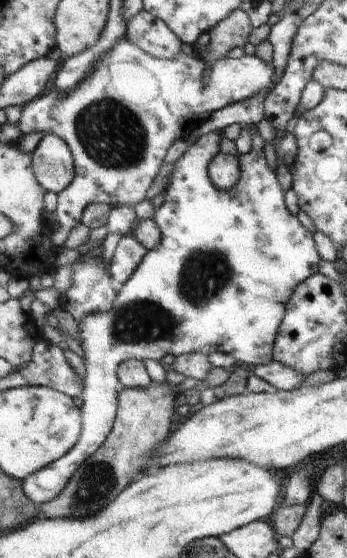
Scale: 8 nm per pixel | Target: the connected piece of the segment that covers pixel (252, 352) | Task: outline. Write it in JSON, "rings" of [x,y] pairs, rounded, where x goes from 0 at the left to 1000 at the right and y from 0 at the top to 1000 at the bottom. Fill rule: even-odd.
{"rings":[[[738,226],[723,228],[726,235],[726,258],[723,269],[715,276],[695,276],[686,283],[689,299],[695,301],[692,323],[680,328],[680,333],[663,337],[663,341],[628,341],[608,326],[605,319],[605,290],[628,274],[634,274],[634,249],[646,246],[643,237],[611,237],[611,240],[594,240],[594,244],[573,244],[565,247],[562,256],[553,256],[536,274],[522,280],[501,296],[496,314],[487,319],[487,332],[473,342],[476,358],[473,364],[450,376],[444,391],[461,403],[461,416],[467,427],[455,443],[432,448],[427,459],[415,462],[415,470],[403,475],[403,480],[392,484],[392,491],[354,513],[329,541],[329,552],[311,556],[311,559],[277,559],[277,563],[259,563],[248,566],[236,577],[225,582],[225,602],[245,627],[245,647],[251,652],[248,670],[248,699],[242,699],[239,724],[239,756],[242,774],[231,792],[219,797],[216,805],[207,805],[184,821],[161,826],[156,833],[138,835],[112,842],[110,848],[92,849],[72,862],[75,885],[112,907],[161,896],[193,876],[196,867],[207,857],[216,855],[219,846],[242,835],[242,828],[254,828],[254,823],[288,806],[317,778],[323,778],[331,767],[331,756],[343,746],[343,710],[346,710],[346,686],[352,685],[343,676],[343,659],[357,647],[380,643],[441,642],[458,645],[484,634],[490,638],[519,638],[522,634],[594,634],[605,633],[657,633],[674,638],[674,645],[686,645],[686,654],[712,656],[718,661],[744,656],[772,652],[784,647],[784,631],[793,627],[793,611],[804,599],[804,584],[816,577],[816,568],[824,566],[827,547],[836,543],[839,532],[847,530],[850,518],[859,516],[873,504],[885,498],[905,495],[919,487],[919,475],[928,468],[928,459],[919,455],[916,443],[908,439],[908,428],[899,416],[888,416],[865,394],[836,384],[836,376],[824,373],[824,362],[818,355],[821,342],[813,341],[813,332],[795,315],[795,306],[781,305],[761,276],[761,249],[749,244]]]}

